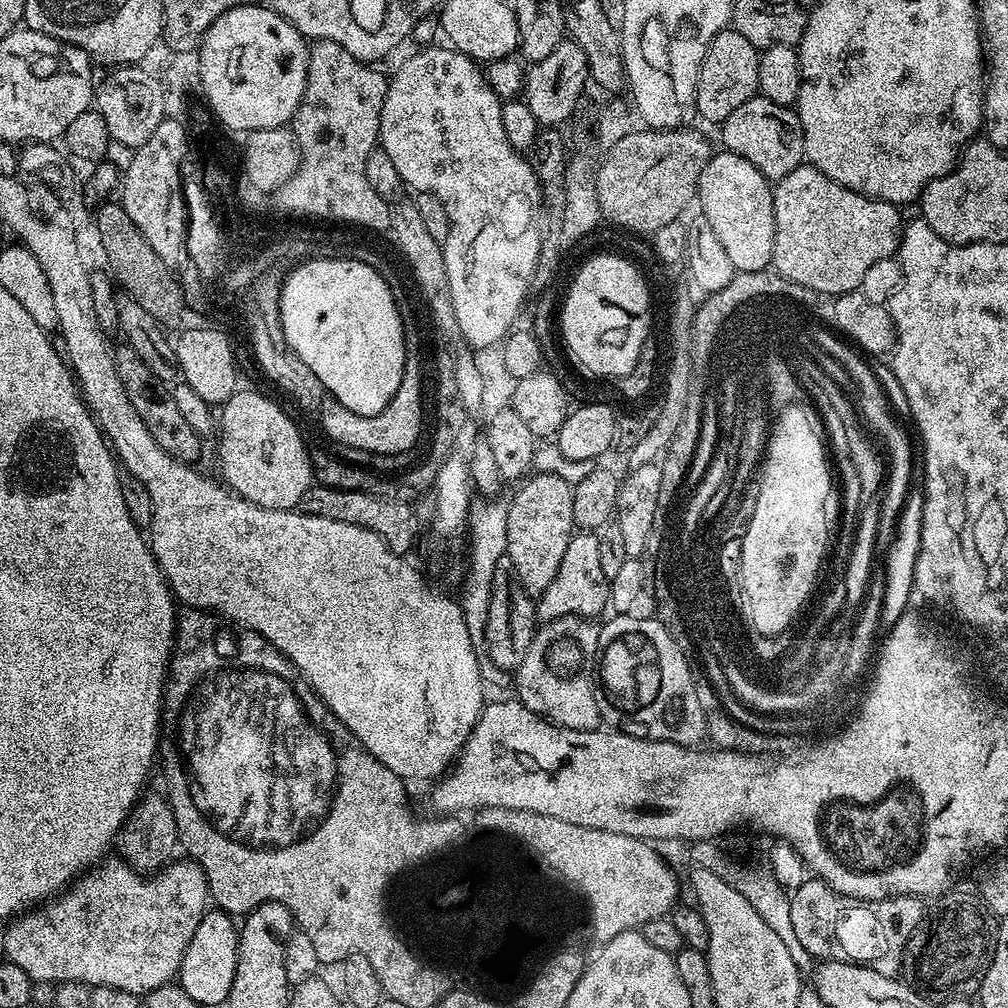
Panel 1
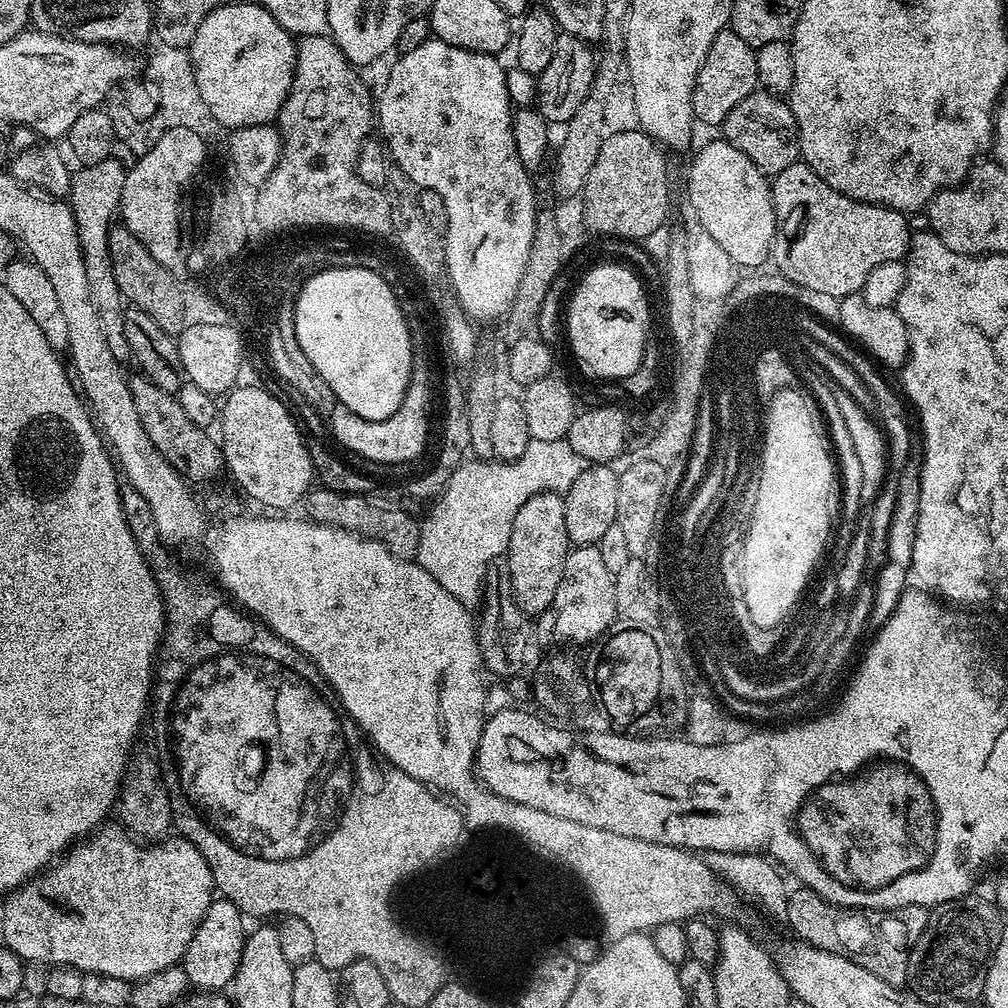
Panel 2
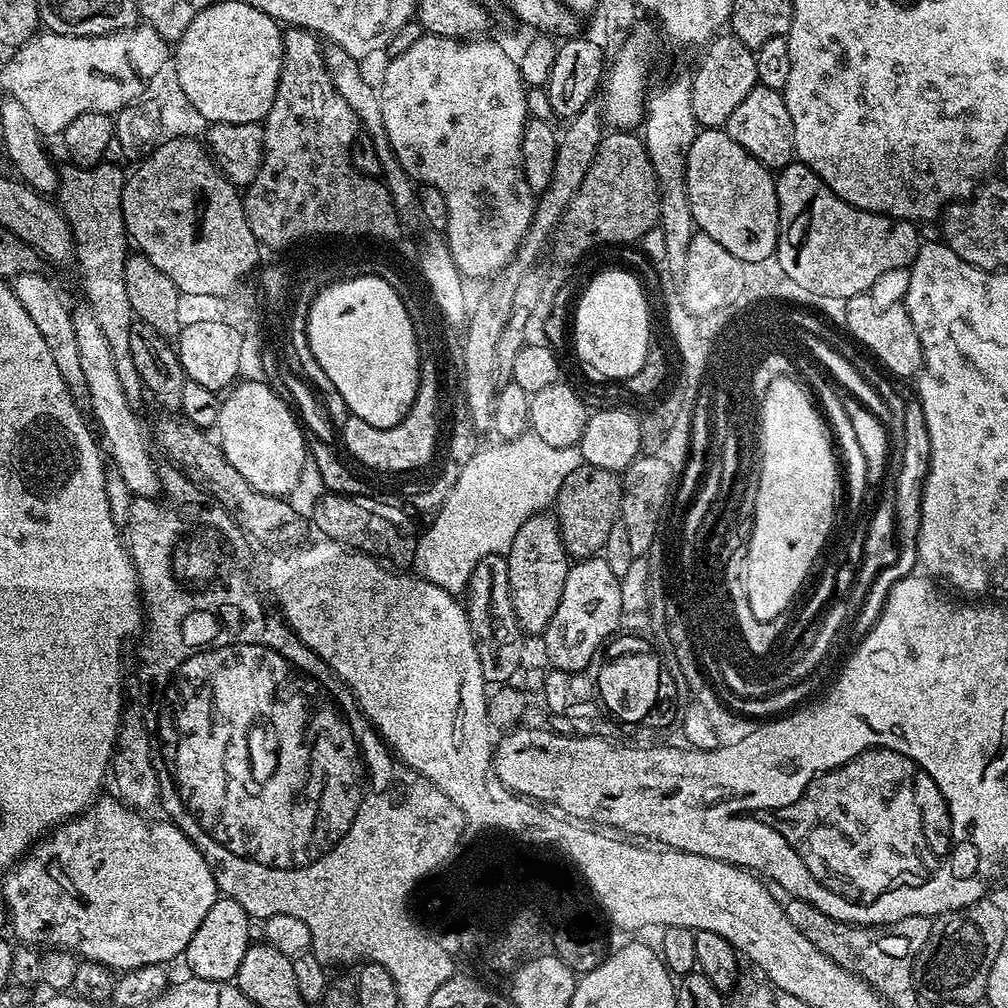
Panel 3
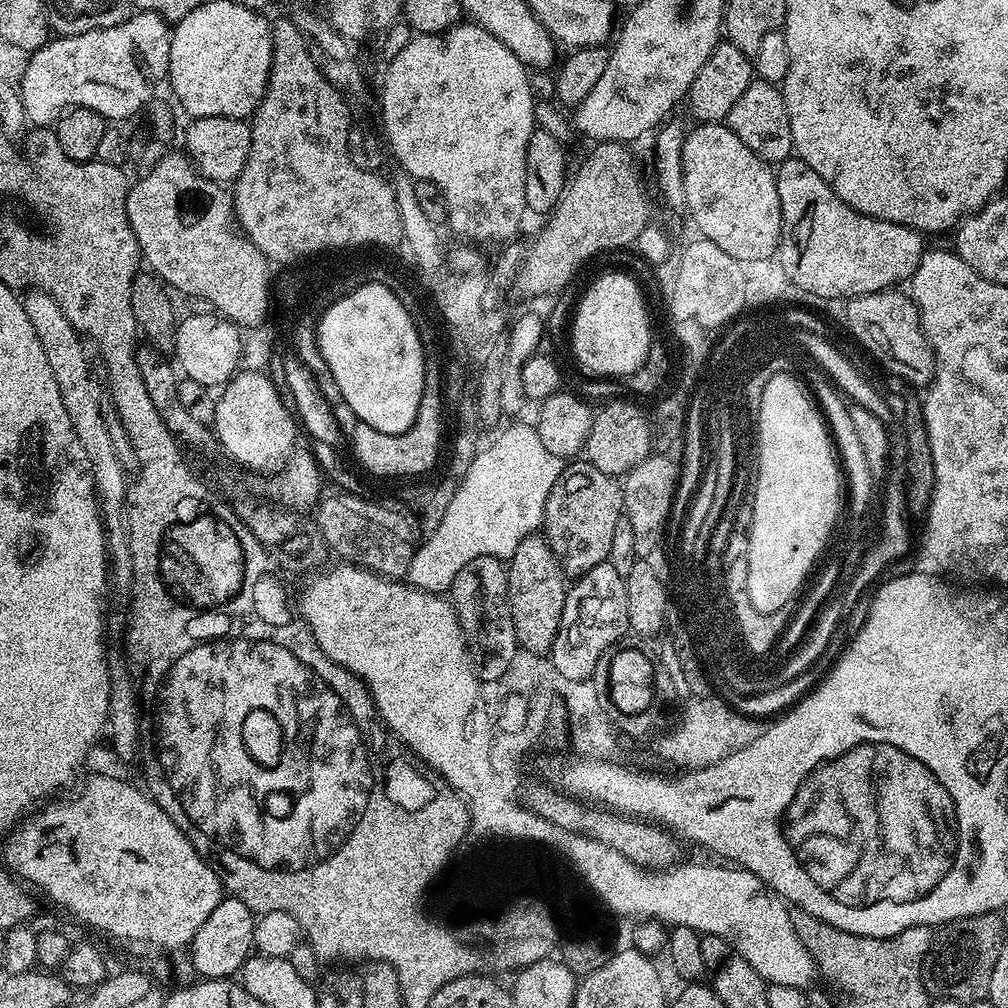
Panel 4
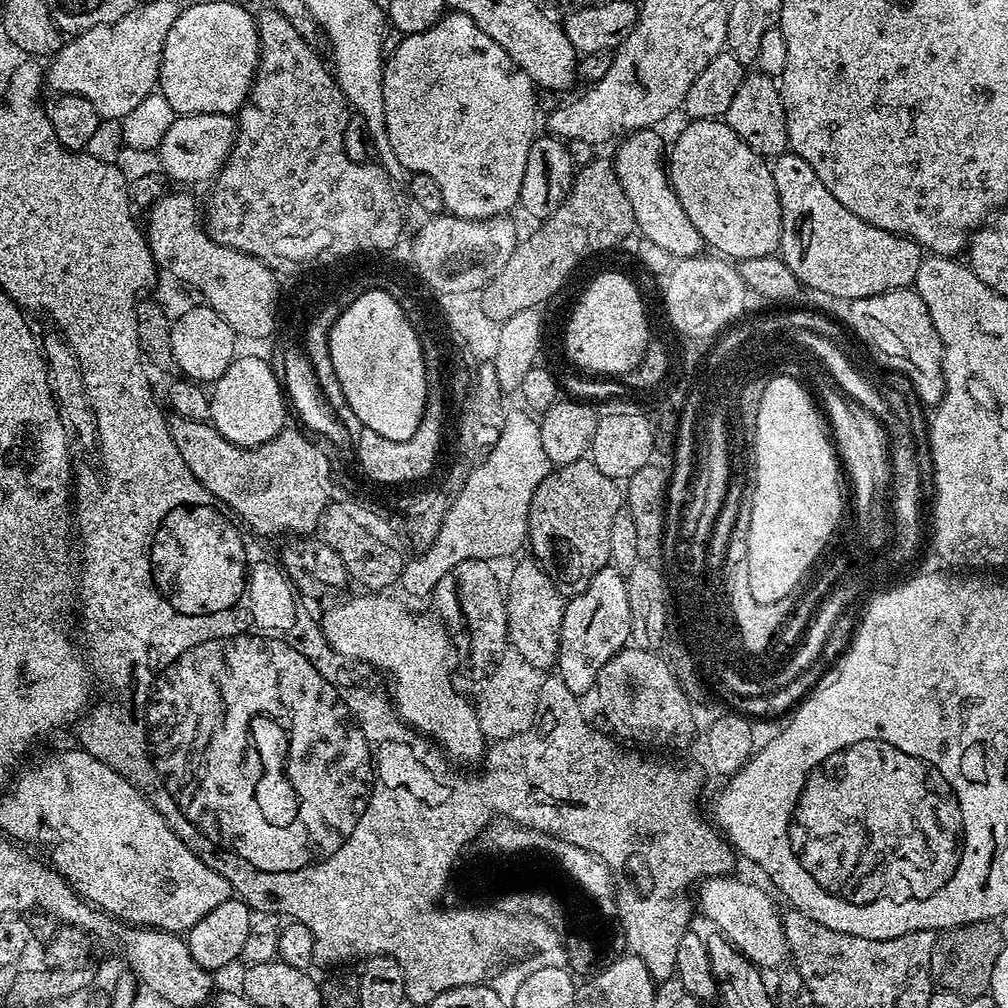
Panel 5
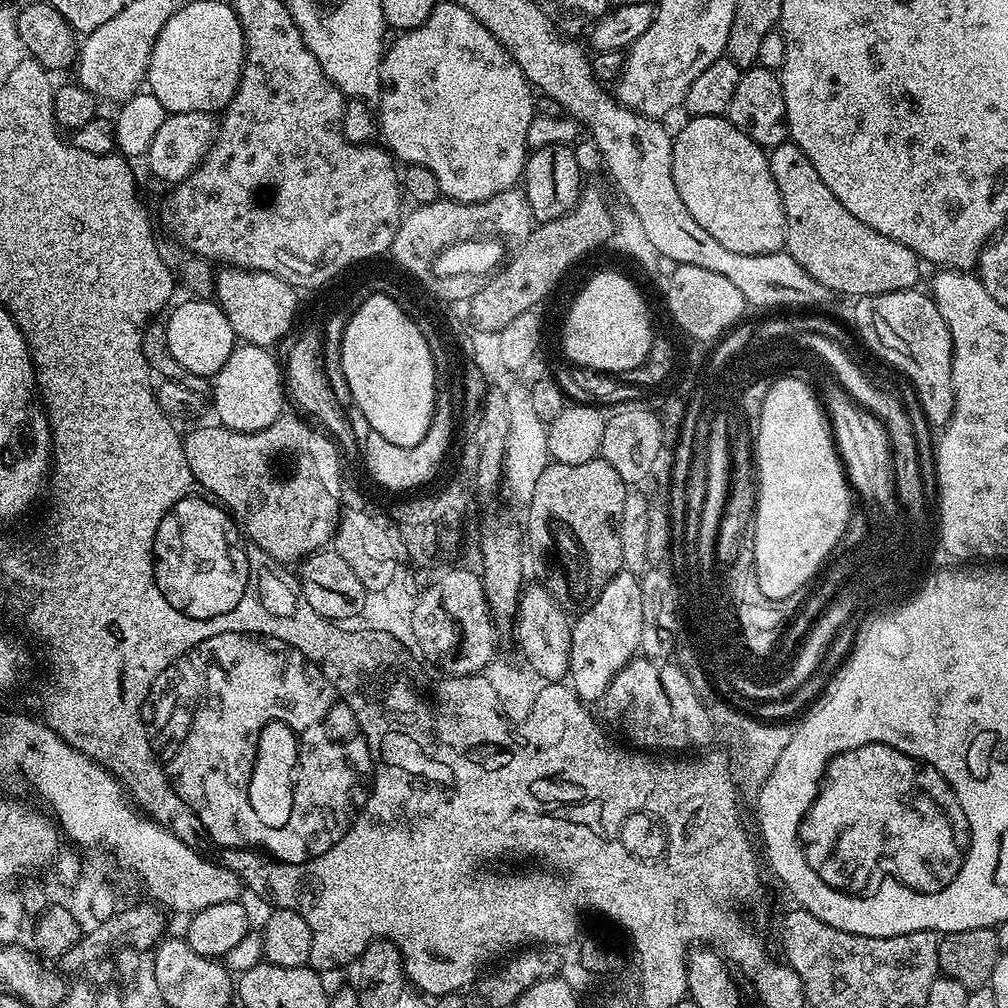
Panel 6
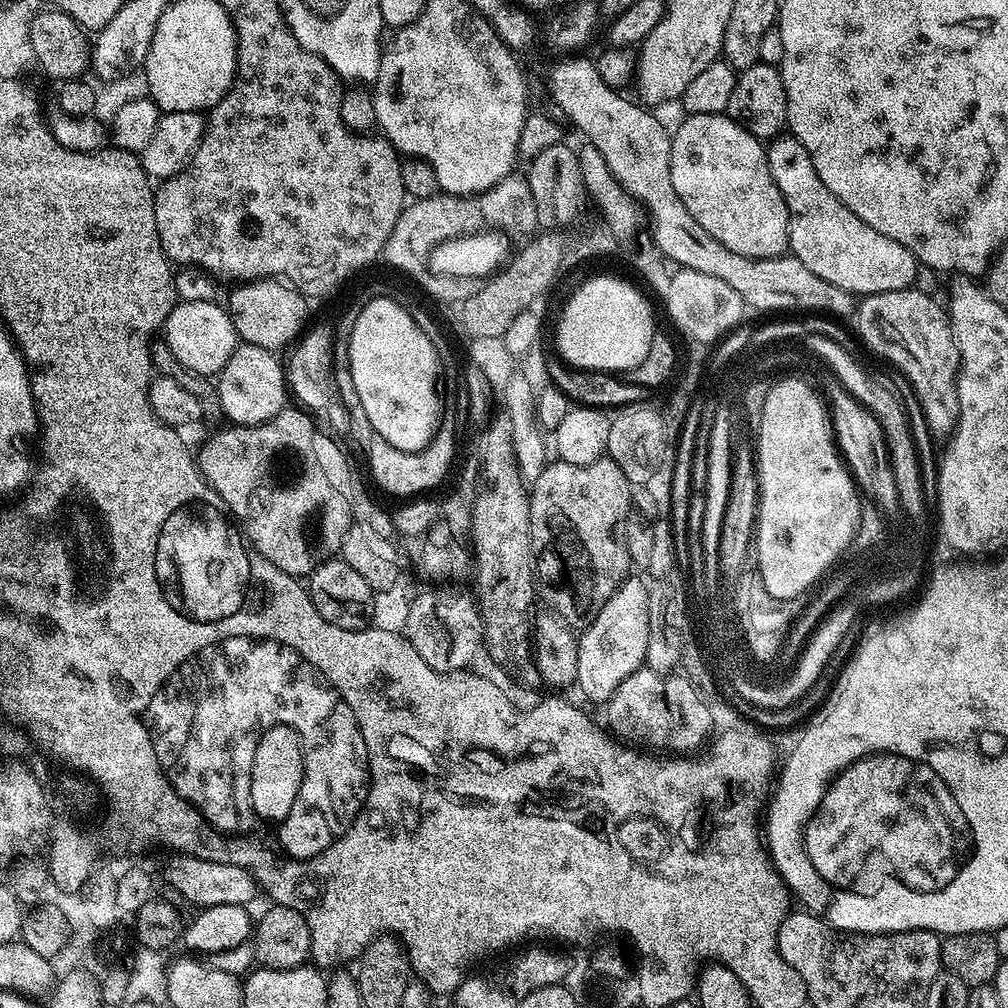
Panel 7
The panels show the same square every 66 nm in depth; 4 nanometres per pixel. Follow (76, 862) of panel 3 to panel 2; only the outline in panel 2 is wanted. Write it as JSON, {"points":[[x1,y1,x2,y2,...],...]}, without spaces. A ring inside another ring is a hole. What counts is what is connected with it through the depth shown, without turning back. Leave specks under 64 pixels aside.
{"points":[[101,826,96,829,95,832,90,836,84,837,83,840,72,845,67,852,63,853,49,867,47,870,40,873,39,876,33,876,32,879,28,880,20,888,16,889,15,892,8,893,6,899,3,901,2,911,5,914,3,919,3,933,5,934,5,942,3,947,9,948,15,956,19,956,21,960,27,962,32,966,55,966,60,969,62,968,75,968,77,972,81,974,87,974,90,972,97,972,103,976,109,976,110,978,122,978,129,982,139,982,150,978,150,974,158,974,158,970,166,970,167,968,177,967,183,961,184,955,186,954,186,946,190,946,190,938,194,938,194,930,198,930,198,922,202,922,202,918,206,914,206,910,212,905,214,899,214,885,212,883,212,875,210,874,210,866,206,862,206,858,202,858,200,851,194,847,189,840,183,838,175,838,176,840,168,840,169,838,161,839,159,842,152,842,145,846,143,843,137,842,135,839,130,838,129,833,125,831,123,827,116,826,116,828,108,828,109,826]]}

